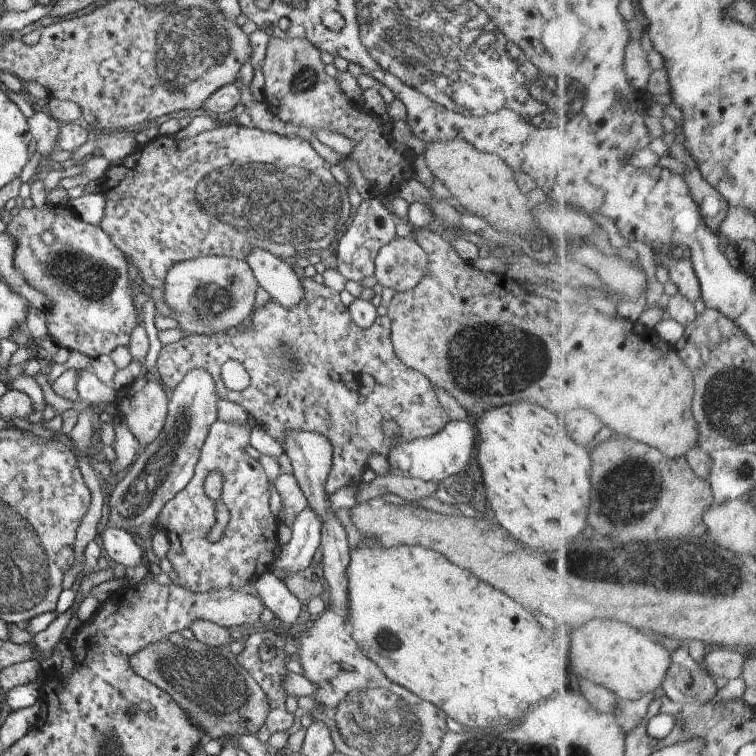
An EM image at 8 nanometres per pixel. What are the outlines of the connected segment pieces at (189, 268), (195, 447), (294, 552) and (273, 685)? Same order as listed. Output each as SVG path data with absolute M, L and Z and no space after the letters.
M196 257L173 264L166 273L159 296L170 306L171 318L194 334L217 333L249 321L259 284L245 260L232 257Z
M194 369L185 374L182 382L173 390L168 403L168 412L162 432L149 445L141 448L140 453L131 464L129 472L120 479L109 498L110 514L108 527L125 530L136 530L139 526L153 526L164 505L176 496L193 477L203 442L206 440L209 428L216 422L217 384L204 369Z
M308 506L300 514L296 515L291 526L291 536L282 541L281 551L278 553L276 562L272 566L272 573L276 578L284 582L287 575L302 573L312 562L312 556L316 554L316 550L321 545L321 520L320 517Z
M259 627L253 629L247 633L243 639L245 643L244 650L236 656L231 652L230 647L218 646L222 655L228 656L230 660L234 660L236 664L239 664L244 670L248 671L248 674L260 685L260 700L264 698L269 704L269 711L265 720L265 723L261 726L260 730L255 734L256 738L260 742L267 743L268 738L278 731L288 730L291 727L296 714L289 713L285 707L286 694L282 688L282 681L288 674L288 671L284 665L289 662L293 656L293 650L290 645L290 641L285 641L282 637L277 636L273 631L264 631Z

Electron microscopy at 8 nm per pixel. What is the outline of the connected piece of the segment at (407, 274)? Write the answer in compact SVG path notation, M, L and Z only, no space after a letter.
M396 237L376 255L375 277L398 293L412 290L429 270L428 253L414 237Z

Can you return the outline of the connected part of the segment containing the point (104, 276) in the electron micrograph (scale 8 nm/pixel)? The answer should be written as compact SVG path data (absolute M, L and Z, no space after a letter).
M22 207L7 224L7 232L15 240L14 264L24 275L26 282L51 300L45 312L47 334L53 342L69 351L76 350L90 358L110 354L117 346L129 346L130 334L139 324L132 303L128 279L128 262L125 254L112 242L100 225L92 225L80 219L69 207Z

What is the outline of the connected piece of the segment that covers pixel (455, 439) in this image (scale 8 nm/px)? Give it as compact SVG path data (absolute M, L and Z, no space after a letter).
M452 421L433 437L414 439L408 443L401 440L386 454L392 475L414 477L420 480L439 483L449 476L462 472L474 454L476 431L473 423Z

